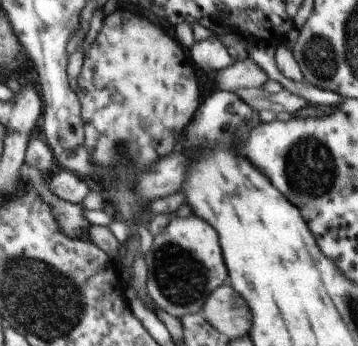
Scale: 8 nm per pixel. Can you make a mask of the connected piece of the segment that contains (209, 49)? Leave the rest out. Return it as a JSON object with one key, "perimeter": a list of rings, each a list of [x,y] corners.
{"perimeter":[[[215,35],[195,41],[189,48],[189,54],[193,62],[197,62],[197,66],[207,74],[225,68],[234,61],[227,53],[227,48]]]}

